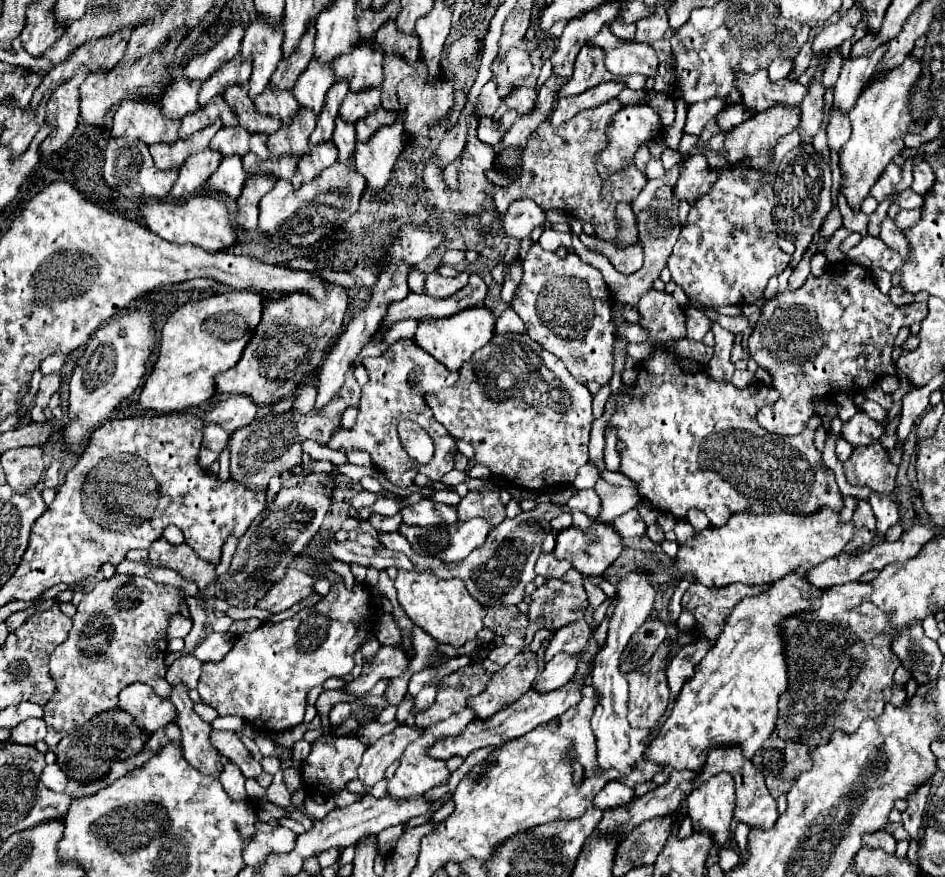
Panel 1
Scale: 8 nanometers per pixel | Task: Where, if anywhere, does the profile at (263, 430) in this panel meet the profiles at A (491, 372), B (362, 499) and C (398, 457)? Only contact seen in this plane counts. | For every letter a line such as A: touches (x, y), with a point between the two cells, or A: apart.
A: apart
B: apart
C: touches (331, 434)

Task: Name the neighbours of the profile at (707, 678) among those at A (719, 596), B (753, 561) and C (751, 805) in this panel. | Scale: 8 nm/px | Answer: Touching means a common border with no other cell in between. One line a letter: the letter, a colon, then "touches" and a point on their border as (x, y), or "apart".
A: touches (733, 609)
B: touches (784, 576)
C: touches (722, 746)

